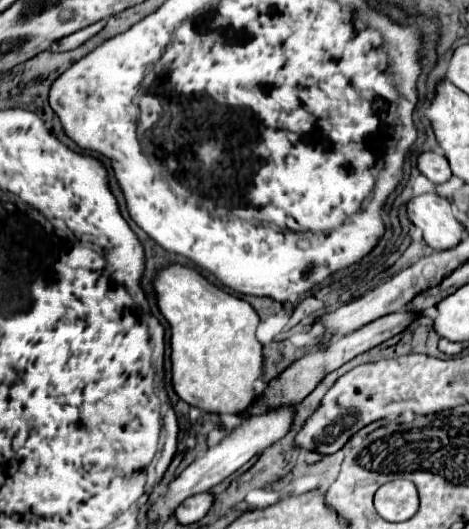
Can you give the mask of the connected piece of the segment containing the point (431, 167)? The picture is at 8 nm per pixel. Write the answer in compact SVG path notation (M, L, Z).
M435 151L423 153L417 159L417 167L433 183L447 183L451 179L451 175L453 175L451 169L449 169L447 159L443 155L435 155Z

